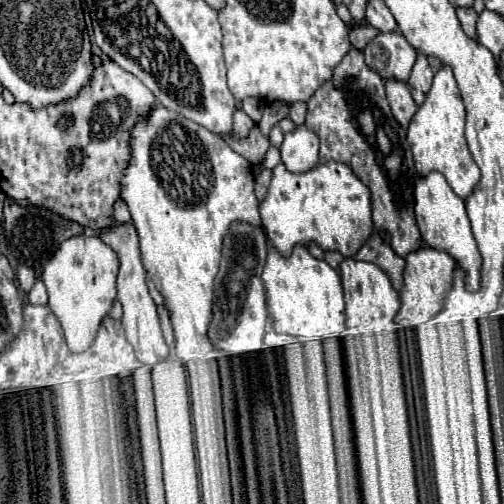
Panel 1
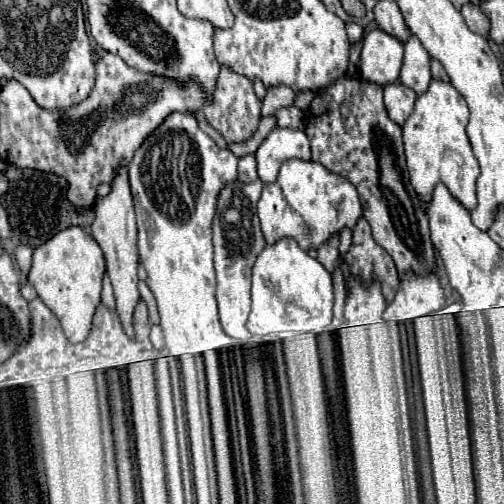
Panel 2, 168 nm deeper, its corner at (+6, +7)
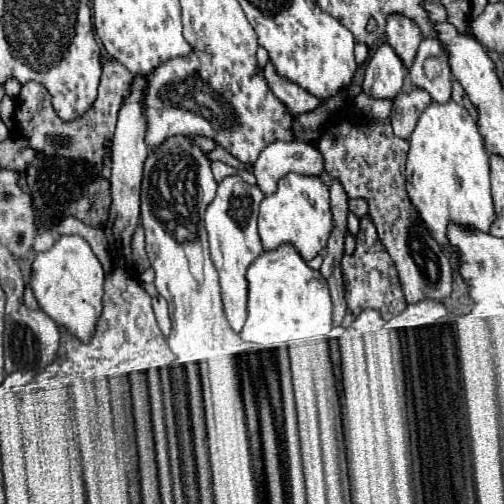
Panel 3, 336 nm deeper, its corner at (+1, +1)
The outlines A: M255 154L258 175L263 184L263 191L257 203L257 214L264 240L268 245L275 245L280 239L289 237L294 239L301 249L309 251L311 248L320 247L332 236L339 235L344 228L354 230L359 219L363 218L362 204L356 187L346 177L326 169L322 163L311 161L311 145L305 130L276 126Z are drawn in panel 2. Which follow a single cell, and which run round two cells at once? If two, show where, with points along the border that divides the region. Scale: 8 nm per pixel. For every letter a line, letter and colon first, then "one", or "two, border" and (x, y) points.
A: two, border (310, 160), (289, 158), (279, 168), (277, 177), (271, 182), (263, 184)

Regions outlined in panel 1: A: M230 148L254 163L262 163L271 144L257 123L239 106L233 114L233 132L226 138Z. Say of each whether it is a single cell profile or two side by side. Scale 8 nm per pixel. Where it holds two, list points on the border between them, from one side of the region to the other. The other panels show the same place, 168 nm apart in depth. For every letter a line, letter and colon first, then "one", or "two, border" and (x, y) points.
A: two, border (257, 125), (242, 138), (229, 137)

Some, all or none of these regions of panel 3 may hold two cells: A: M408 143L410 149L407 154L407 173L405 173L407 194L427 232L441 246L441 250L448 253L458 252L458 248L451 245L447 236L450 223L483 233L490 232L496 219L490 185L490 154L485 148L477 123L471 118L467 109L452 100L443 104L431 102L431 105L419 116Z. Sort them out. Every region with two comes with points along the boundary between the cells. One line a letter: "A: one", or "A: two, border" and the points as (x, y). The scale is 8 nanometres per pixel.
A: one

